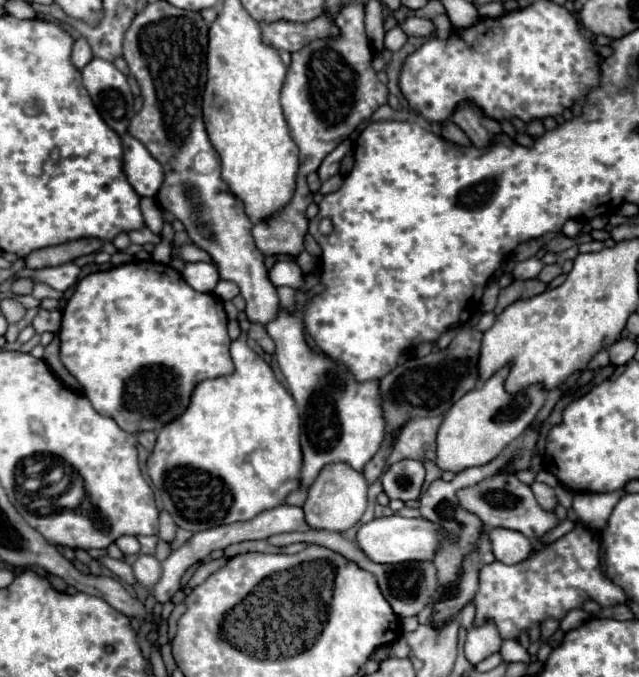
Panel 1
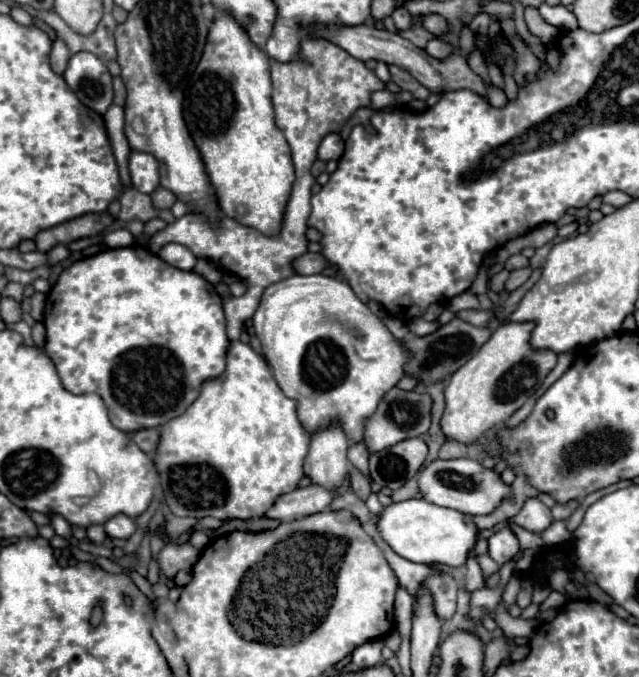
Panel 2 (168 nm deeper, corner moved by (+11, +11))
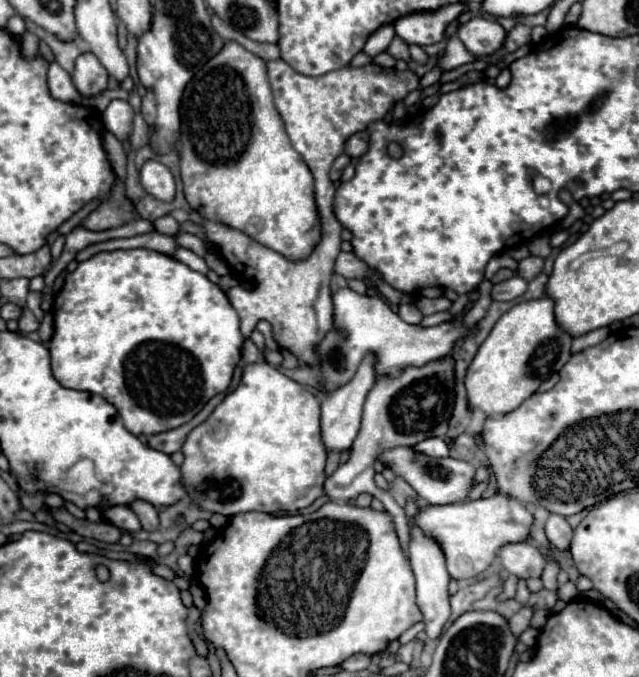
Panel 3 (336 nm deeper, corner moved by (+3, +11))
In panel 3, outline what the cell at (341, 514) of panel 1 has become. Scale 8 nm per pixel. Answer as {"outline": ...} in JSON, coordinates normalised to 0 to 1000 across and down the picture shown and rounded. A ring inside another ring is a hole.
{"outline":[[[576,526],[557,555],[538,570],[538,573],[529,573],[526,579],[513,582],[510,588],[504,588],[504,653],[510,659],[513,668],[538,668],[538,665],[548,665],[554,647],[557,647],[557,638],[563,632],[563,614],[567,614],[567,600],[570,600],[570,591],[573,591],[573,582],[582,576],[588,564],[588,552],[585,552],[585,532]]]}

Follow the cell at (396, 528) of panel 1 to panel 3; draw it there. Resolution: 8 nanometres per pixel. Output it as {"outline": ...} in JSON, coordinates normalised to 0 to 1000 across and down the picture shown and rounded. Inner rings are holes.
{"outline":[[[779,727],[770,736],[736,739],[726,744],[670,747],[638,765],[638,777],[660,780],[660,786],[679,795],[698,824],[698,836],[707,854],[736,857],[751,851],[776,824],[776,812],[795,801],[817,801],[826,795],[833,777],[833,759],[801,733]]]}

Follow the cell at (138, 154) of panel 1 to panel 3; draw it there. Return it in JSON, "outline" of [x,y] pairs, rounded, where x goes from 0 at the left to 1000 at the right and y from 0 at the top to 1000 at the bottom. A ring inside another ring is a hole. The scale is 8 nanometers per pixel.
{"outline":[[[247,236],[225,239],[225,245],[219,251],[219,272],[235,290],[257,295],[257,298],[266,298],[275,284],[269,254],[263,251],[263,245],[257,245]]]}

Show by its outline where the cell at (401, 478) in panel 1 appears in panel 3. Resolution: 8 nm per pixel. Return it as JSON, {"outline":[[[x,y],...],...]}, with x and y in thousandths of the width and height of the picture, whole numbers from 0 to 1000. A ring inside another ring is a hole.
{"outline":[[[670,647],[670,650],[660,650],[657,656],[648,659],[651,668],[660,668],[667,674],[682,674],[682,677],[695,677],[701,674],[701,659],[695,653],[695,647]]]}

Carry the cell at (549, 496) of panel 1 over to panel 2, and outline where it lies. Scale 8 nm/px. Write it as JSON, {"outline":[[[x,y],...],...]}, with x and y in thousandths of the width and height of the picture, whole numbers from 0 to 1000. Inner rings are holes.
{"outline":[[[842,736],[823,739],[817,753],[801,768],[804,768],[804,774],[811,774],[829,786],[839,786],[839,789],[848,789],[867,771],[861,750],[854,750]]]}

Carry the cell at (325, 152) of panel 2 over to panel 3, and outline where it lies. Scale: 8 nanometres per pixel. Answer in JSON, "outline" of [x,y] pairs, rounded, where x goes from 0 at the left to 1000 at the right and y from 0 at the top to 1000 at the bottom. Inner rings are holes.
{"outline":[[[557,195],[541,207],[538,227],[548,230],[548,233],[560,233],[573,225],[573,219],[576,219],[576,198],[573,195]]]}

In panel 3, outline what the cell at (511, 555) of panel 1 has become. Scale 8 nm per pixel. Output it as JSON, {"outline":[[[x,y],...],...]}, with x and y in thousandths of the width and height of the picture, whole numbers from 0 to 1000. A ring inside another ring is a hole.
{"outline":[[[801,801],[789,804],[779,815],[779,824],[795,848],[808,848],[811,854],[833,854],[845,851],[854,827],[842,815],[839,806],[829,806],[826,801]]]}

